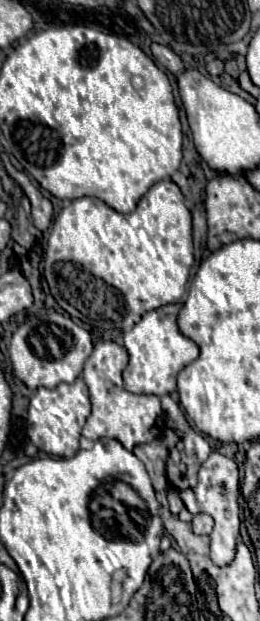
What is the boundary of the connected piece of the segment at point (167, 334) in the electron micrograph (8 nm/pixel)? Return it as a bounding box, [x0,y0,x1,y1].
[124,304,198,396]

